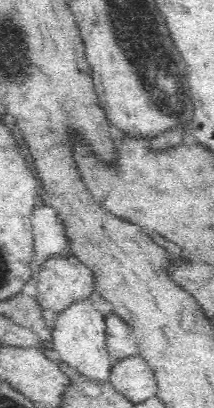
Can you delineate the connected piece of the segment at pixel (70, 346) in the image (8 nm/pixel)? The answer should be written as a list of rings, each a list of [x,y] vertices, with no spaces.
[[[91,296],[66,306],[63,312],[57,313],[56,316],[58,316],[54,322],[56,326],[50,330],[52,339],[49,346],[60,355],[61,361],[68,363],[70,367],[88,379],[109,382],[113,366],[107,350],[106,318],[104,314],[96,310]]]

